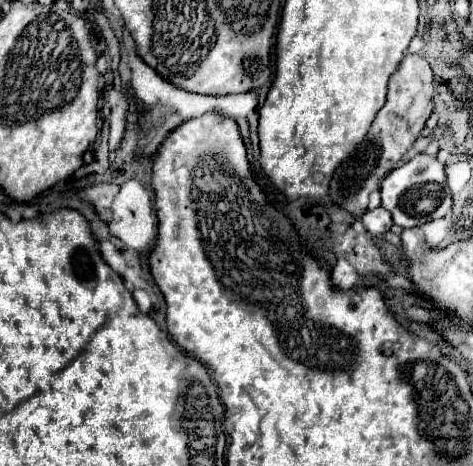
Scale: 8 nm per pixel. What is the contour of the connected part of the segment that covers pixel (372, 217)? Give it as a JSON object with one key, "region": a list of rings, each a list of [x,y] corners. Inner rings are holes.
{"region":[[[382,206],[374,208],[374,210],[368,210],[364,216],[362,216],[362,222],[366,226],[366,230],[372,234],[372,236],[382,236],[384,232],[390,230],[392,226],[392,216],[388,210],[384,210]]]}

